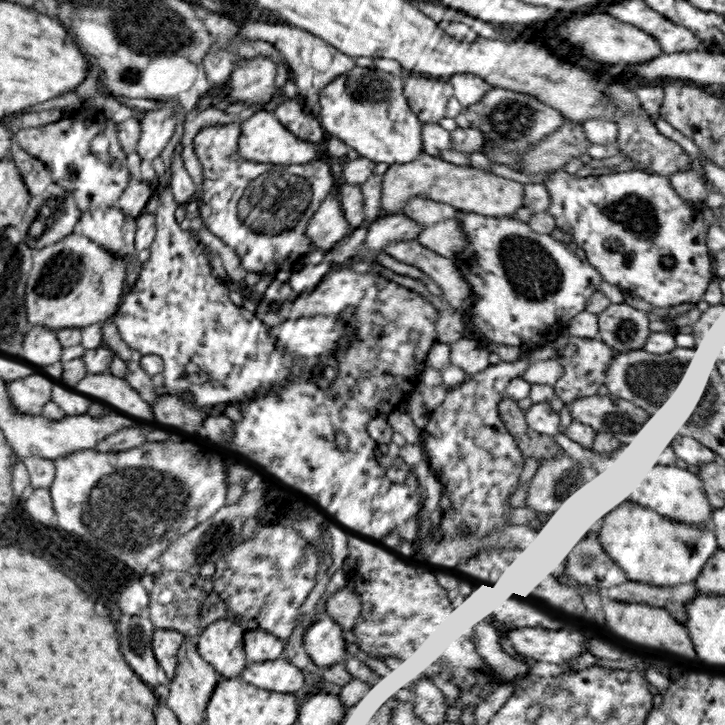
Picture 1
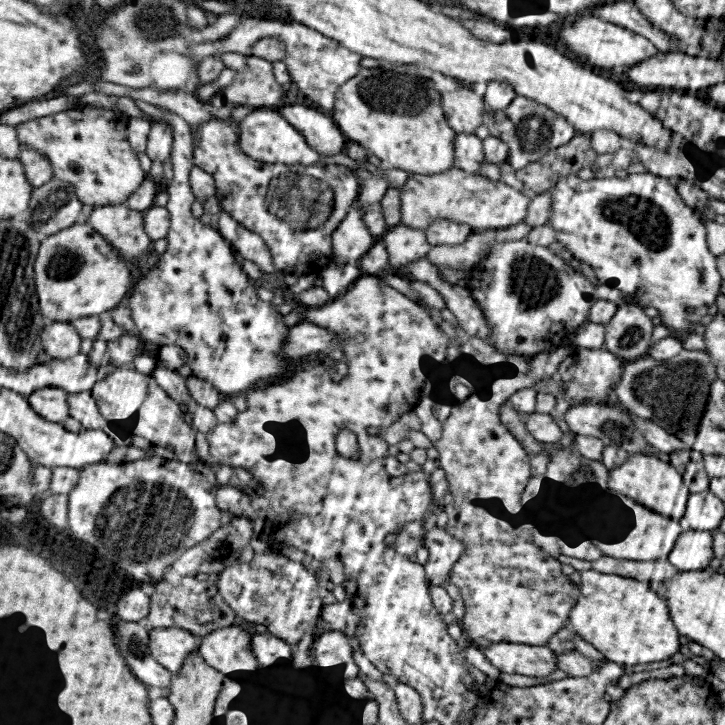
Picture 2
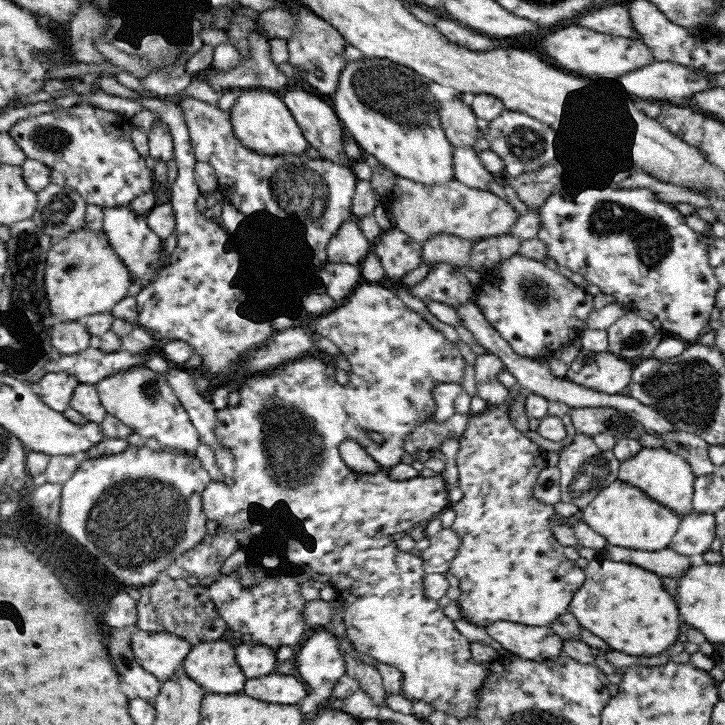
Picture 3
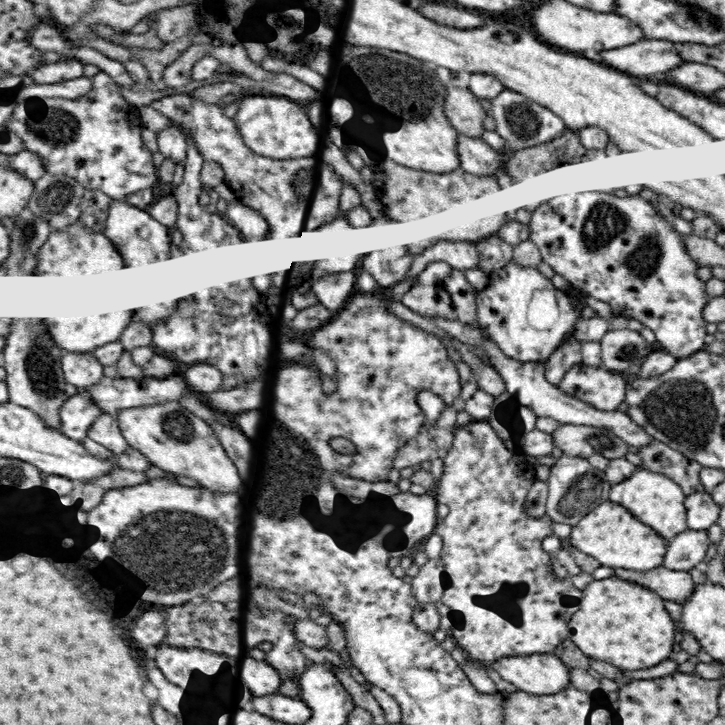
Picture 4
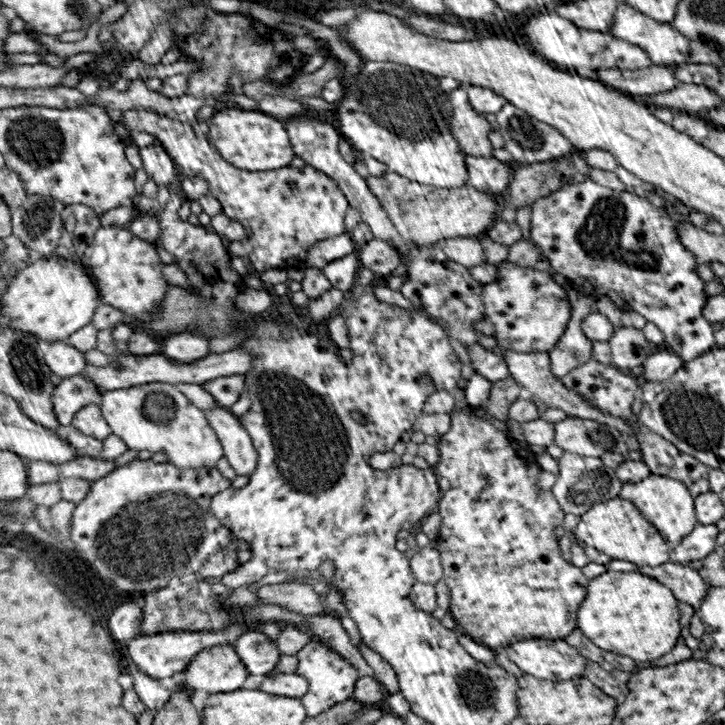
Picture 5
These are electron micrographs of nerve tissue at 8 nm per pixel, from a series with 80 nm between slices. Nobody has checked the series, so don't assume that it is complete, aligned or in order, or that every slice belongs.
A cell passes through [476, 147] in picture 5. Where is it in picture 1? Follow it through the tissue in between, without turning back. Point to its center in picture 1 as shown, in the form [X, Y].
[426, 99]

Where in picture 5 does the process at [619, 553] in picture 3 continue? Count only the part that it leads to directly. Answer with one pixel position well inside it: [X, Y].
[683, 583]

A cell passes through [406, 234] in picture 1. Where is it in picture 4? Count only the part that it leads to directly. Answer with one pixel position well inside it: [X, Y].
[388, 261]

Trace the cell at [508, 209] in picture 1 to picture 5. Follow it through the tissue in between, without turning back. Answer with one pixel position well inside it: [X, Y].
[421, 215]

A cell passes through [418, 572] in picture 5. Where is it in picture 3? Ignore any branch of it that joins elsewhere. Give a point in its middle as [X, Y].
[438, 555]

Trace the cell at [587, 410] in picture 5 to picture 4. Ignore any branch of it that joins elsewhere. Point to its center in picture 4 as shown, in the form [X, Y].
[526, 383]

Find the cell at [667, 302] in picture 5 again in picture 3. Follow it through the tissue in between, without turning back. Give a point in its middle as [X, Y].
[635, 249]

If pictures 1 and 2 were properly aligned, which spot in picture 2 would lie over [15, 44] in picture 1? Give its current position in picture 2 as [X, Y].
[25, 37]

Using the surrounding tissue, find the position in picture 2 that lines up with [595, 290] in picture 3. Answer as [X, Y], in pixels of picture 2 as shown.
[594, 284]

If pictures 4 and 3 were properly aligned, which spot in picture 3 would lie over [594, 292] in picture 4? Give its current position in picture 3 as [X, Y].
[599, 287]

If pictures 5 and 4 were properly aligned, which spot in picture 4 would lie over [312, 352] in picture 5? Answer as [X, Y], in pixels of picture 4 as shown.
[290, 376]

